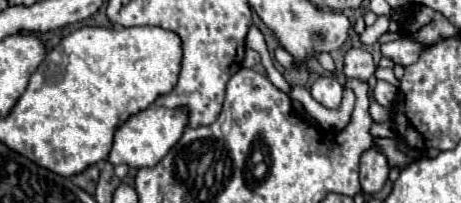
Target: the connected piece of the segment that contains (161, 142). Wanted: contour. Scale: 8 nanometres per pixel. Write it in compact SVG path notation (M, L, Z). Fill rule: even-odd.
M148 107L132 117L128 117L114 133L112 151L108 153L108 161L112 165L128 165L134 169L142 167L154 167L176 143L178 137L182 137L188 123L186 109L166 109L166 107Z

